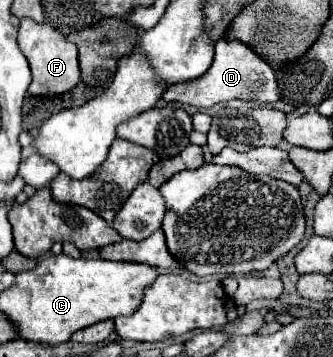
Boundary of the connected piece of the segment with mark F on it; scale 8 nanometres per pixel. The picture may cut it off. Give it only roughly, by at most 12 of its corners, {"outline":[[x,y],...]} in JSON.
{"outline":[[19,24],[31,96],[79,82],[77,46],[49,24]]}

